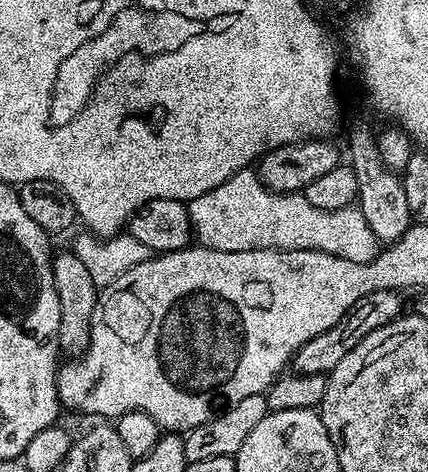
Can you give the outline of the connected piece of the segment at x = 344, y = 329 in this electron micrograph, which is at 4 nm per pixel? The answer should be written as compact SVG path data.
M395 290L370 292L370 296L362 296L350 308L350 312L346 312L346 316L342 316L342 320L338 320L338 324L334 324L334 328L326 328L326 332L314 336L314 340L306 340L306 344L302 344L302 348L298 348L294 359L295 373L297 375L320 374L325 376L331 374L332 369L346 357L346 352L350 352L359 342L366 340L366 336L370 336L370 332L401 317L406 302L400 298L403 297Z

